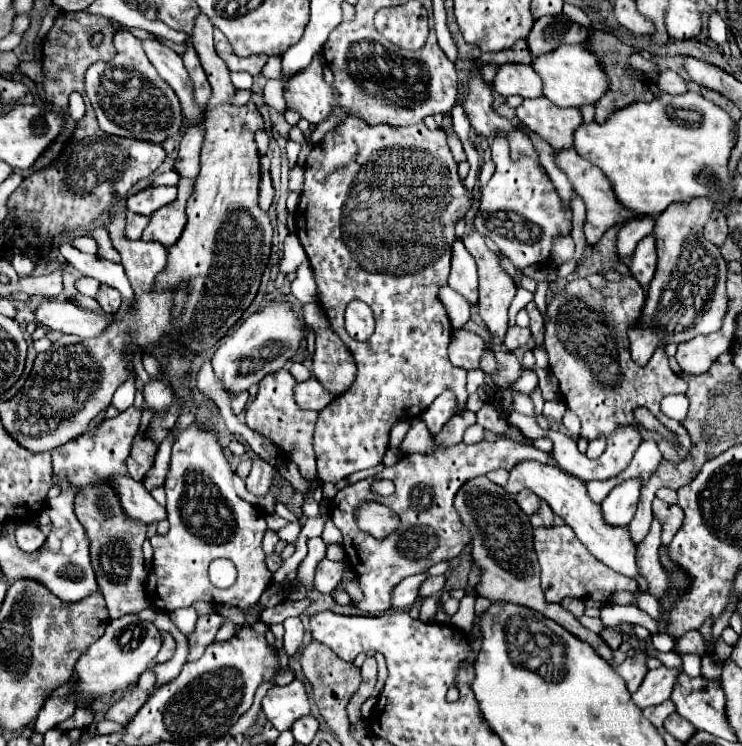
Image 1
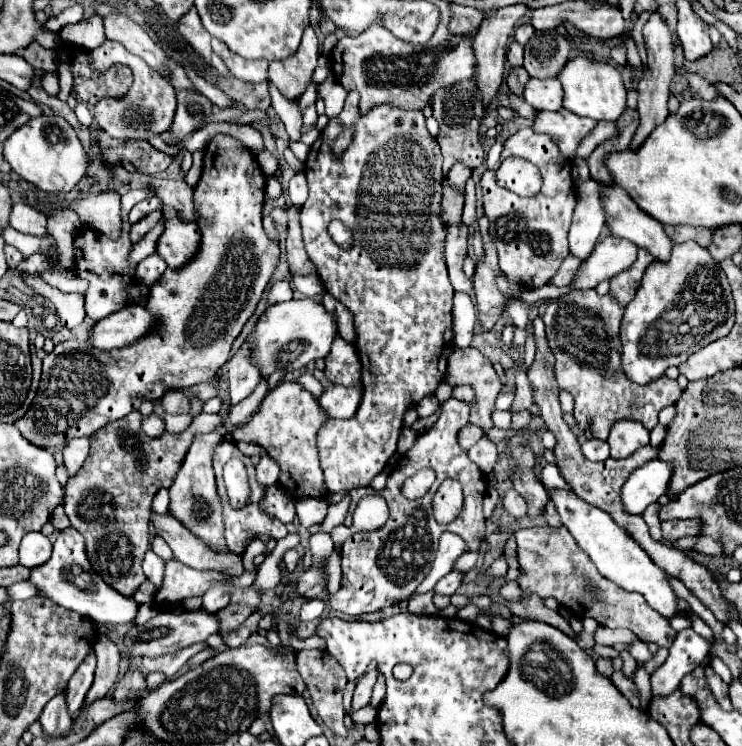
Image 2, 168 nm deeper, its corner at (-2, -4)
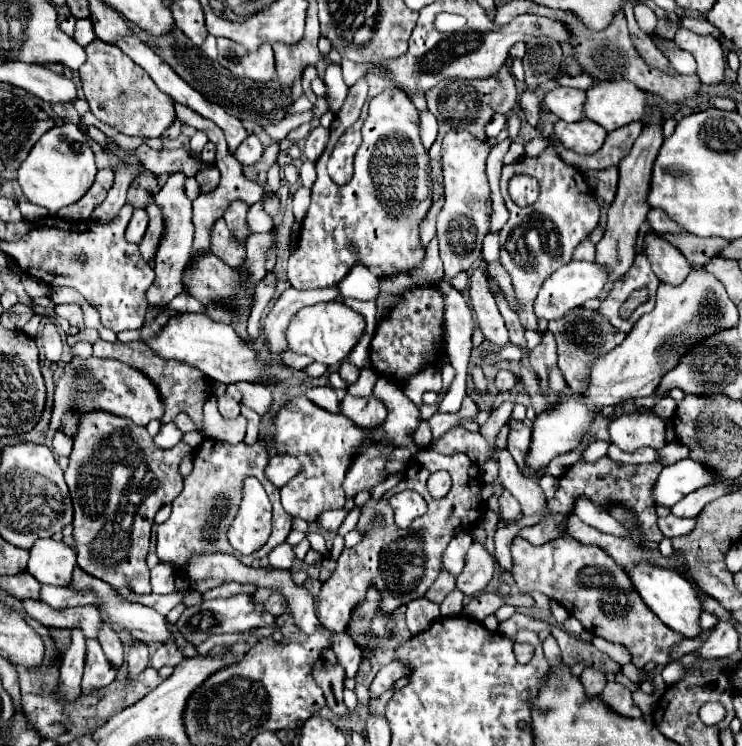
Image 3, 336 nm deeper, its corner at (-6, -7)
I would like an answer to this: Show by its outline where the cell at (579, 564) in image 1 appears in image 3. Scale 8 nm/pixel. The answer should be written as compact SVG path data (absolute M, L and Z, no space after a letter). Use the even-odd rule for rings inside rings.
M559 536L543 546L533 546L523 538L511 542L513 578L521 592L543 592L559 602L571 616L575 616L585 630L611 642L621 642L633 654L633 664L643 668L647 662L667 664L669 652L685 636L671 632L649 608L627 580L625 570L615 564L597 546L587 546L571 536Z

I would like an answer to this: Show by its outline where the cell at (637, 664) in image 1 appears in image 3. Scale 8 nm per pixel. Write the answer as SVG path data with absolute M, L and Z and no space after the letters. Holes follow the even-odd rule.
M607 682L603 694L601 694L607 702L607 706L611 706L615 712L623 714L623 716L629 716L629 718L639 718L641 716L641 710L639 706L635 706L633 698L631 698L631 692L619 684L619 682Z

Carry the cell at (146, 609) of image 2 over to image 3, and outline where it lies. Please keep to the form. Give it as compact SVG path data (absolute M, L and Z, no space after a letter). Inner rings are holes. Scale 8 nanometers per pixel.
M171 637L166 643L161 644L159 650L151 656L151 666L155 670L163 668L163 666L177 666L177 662L185 658L185 654L179 650L174 637Z

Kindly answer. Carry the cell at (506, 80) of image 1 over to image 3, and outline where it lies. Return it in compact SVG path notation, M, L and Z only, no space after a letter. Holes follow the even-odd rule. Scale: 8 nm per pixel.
M555 86L553 90L545 92L543 106L547 106L561 120L575 122L575 120L583 118L583 100L585 100L583 90Z

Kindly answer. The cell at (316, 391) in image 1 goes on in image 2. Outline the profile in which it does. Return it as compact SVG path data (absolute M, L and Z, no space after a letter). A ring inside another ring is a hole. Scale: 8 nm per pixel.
M329 385L319 397L319 405L335 419L351 419L361 403L363 389L361 387L343 387L343 385Z

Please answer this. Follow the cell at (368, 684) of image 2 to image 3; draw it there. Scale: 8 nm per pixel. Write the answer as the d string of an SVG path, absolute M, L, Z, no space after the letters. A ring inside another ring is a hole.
M391 662L391 664L383 666L383 668L377 672L377 676L373 678L371 686L369 686L371 698L379 698L385 690L389 690L389 688L393 686L395 680L403 678L405 674L407 674L407 670L405 670L405 666L399 664L399 662Z

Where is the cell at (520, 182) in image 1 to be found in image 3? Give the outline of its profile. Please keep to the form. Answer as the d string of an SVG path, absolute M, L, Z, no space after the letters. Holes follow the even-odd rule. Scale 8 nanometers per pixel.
M547 138L547 148L539 156L525 156L525 158L517 160L515 164L503 166L501 194L503 194L507 210L509 210L509 220L503 226L503 230L499 232L501 264L511 276L517 300L525 306L525 310L519 314L523 326L537 330L537 318L533 314L533 300L535 300L543 280L547 276L551 276L563 264L569 264L573 248L579 242L583 242L587 238L587 234L597 226L599 206L597 206L583 174L561 160L551 138ZM515 174L531 174L539 180L541 194L533 206L521 208L511 200L511 196L507 192L507 182Z

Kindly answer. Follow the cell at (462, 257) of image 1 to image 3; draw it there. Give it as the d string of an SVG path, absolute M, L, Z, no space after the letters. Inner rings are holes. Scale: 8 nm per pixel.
M451 130L443 138L443 186L445 206L437 216L439 252L445 266L445 282L451 282L459 272L469 270L477 258L481 258L481 244L489 230L491 198L485 174L485 160L489 154L489 142L475 140L469 132Z

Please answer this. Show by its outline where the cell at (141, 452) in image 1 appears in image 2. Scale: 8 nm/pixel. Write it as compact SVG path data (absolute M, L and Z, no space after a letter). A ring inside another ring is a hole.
M131 413L91 435L91 455L77 475L69 477L63 505L71 527L85 537L85 551L95 573L125 597L131 597L147 579L141 563L149 549L149 519L155 493L173 485L175 473L191 447L193 433L210 432L225 423L221 413L201 413L193 418L185 433L165 433L159 439L151 439L143 433L141 419L141 413Z

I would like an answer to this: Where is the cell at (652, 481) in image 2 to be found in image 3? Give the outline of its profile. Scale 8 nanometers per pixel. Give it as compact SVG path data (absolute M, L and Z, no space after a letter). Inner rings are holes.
M687 458L687 460L675 462L673 466L665 466L659 478L655 480L651 494L655 498L655 504L671 508L689 492L713 482L723 482L723 480L725 478L715 478L715 474L711 474L699 462Z

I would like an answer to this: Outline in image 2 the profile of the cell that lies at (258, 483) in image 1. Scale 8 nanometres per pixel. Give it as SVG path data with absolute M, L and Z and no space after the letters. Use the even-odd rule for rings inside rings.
M267 453L261 455L261 461L257 463L257 481L261 485L275 485L279 479L279 467L275 465L275 461L271 461L271 457L267 457Z

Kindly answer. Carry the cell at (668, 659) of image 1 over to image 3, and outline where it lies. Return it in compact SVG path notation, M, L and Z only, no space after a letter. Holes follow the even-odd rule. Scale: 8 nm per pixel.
M597 636L591 640L591 644L593 644L595 648L599 648L601 652L605 652L607 656L611 656L617 664L627 664L627 662L631 662L631 652L629 652L623 644L609 642L609 640L597 638Z

